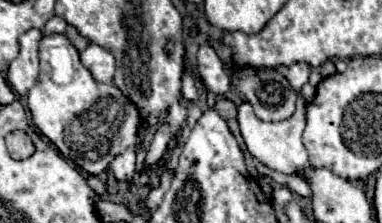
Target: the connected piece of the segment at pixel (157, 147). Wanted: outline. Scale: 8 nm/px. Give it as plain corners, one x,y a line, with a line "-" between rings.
164,124
155,133
154,139
151,143
150,149
144,161
145,169
149,168
151,165
158,162
158,160
167,151
170,141
171,141
170,127
168,126
168,124

